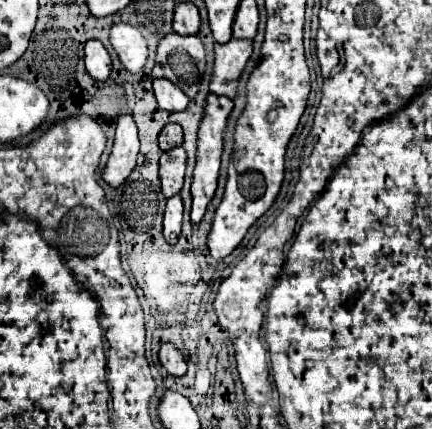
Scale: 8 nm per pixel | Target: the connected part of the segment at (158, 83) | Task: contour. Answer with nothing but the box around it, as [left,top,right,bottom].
[153,79,189,113]

